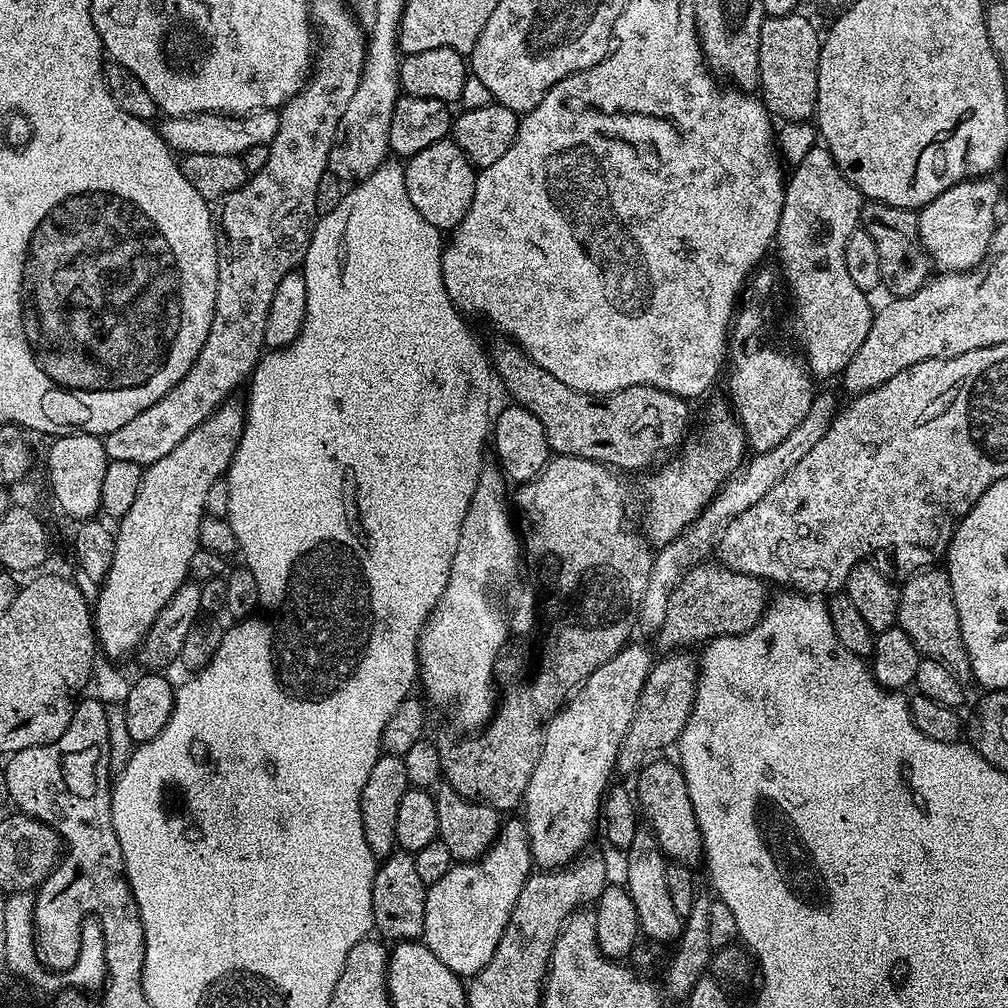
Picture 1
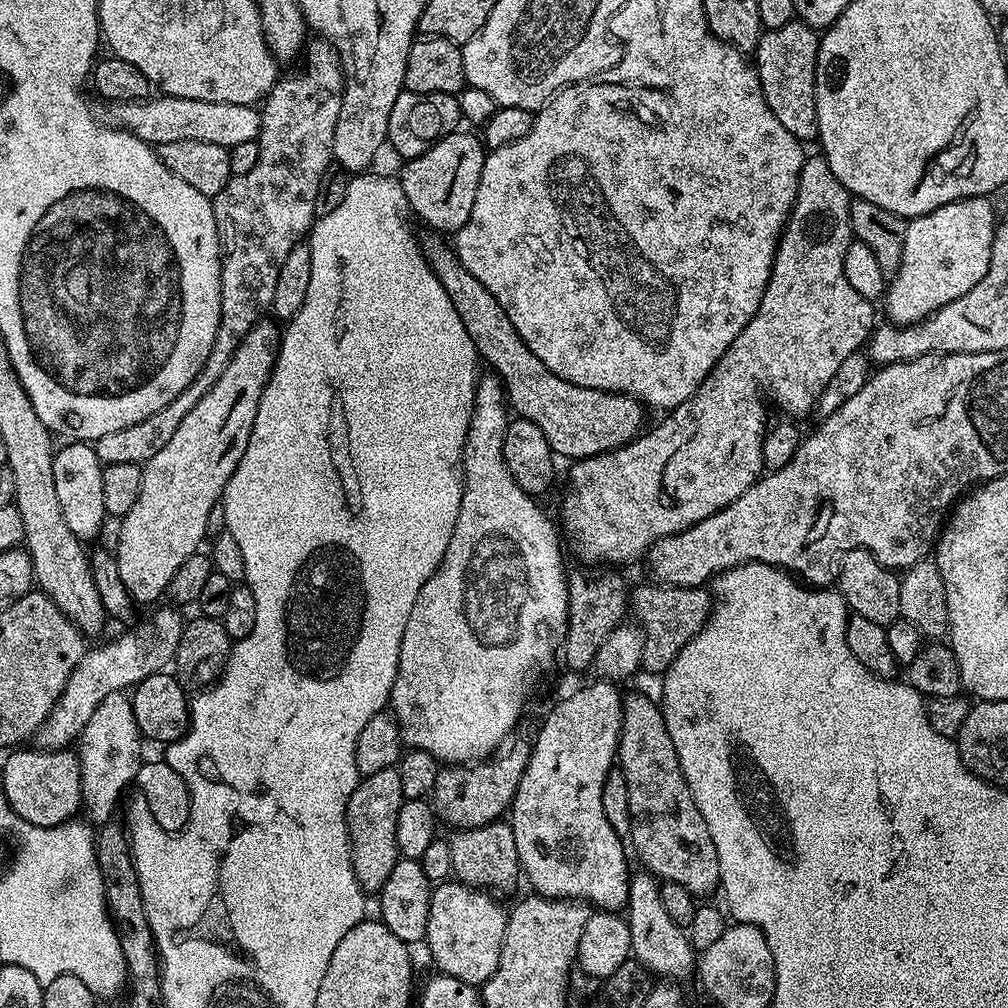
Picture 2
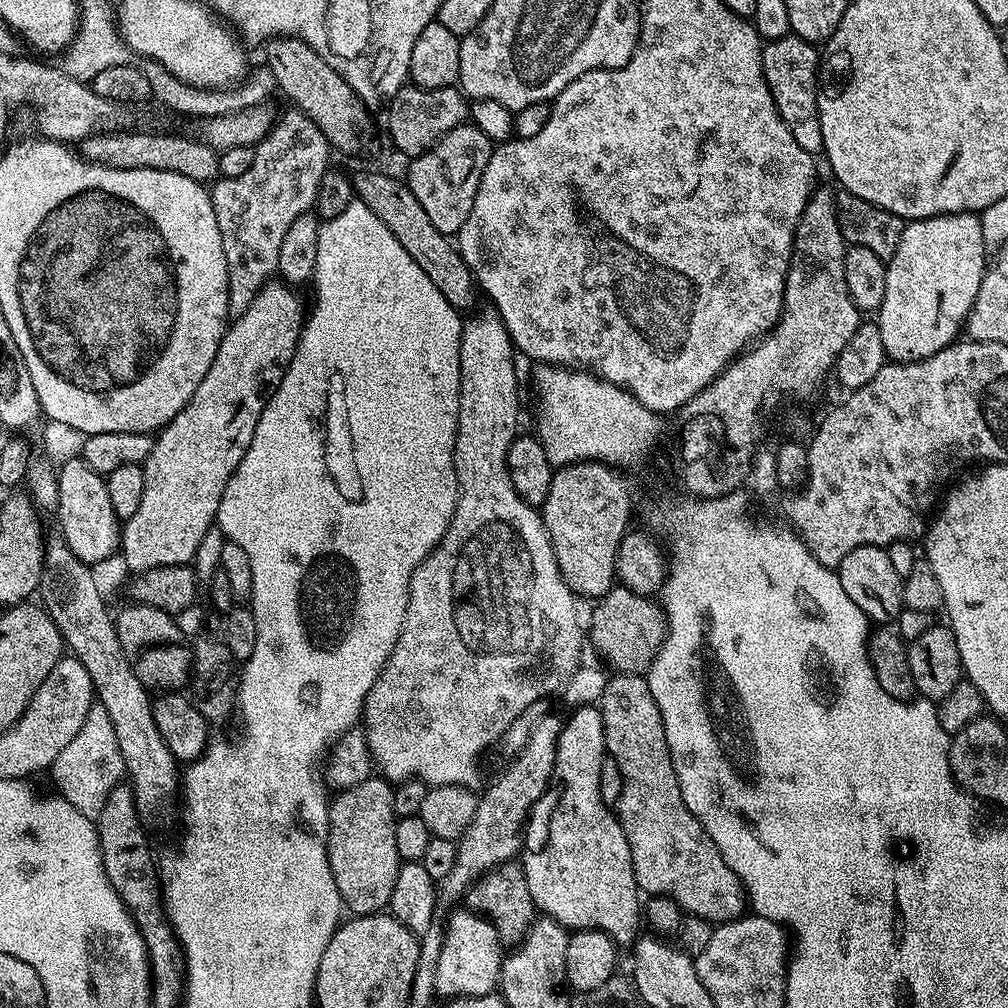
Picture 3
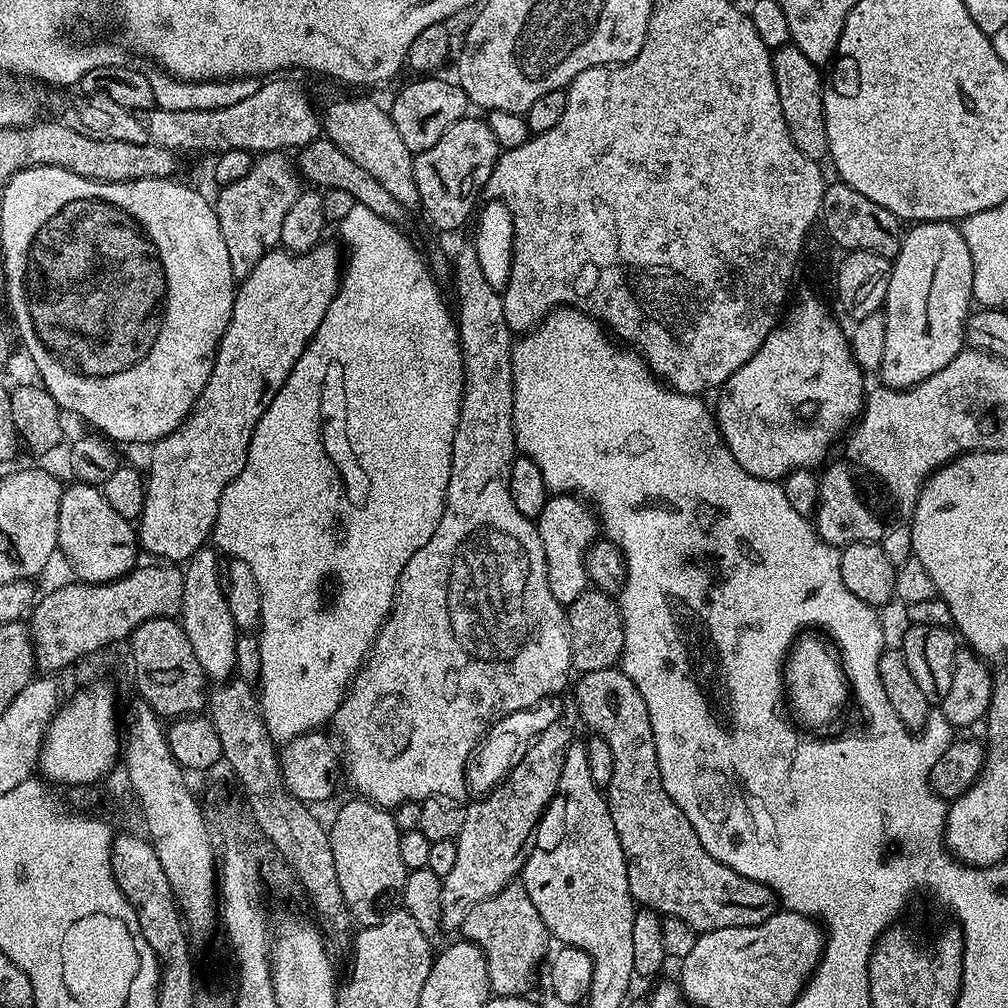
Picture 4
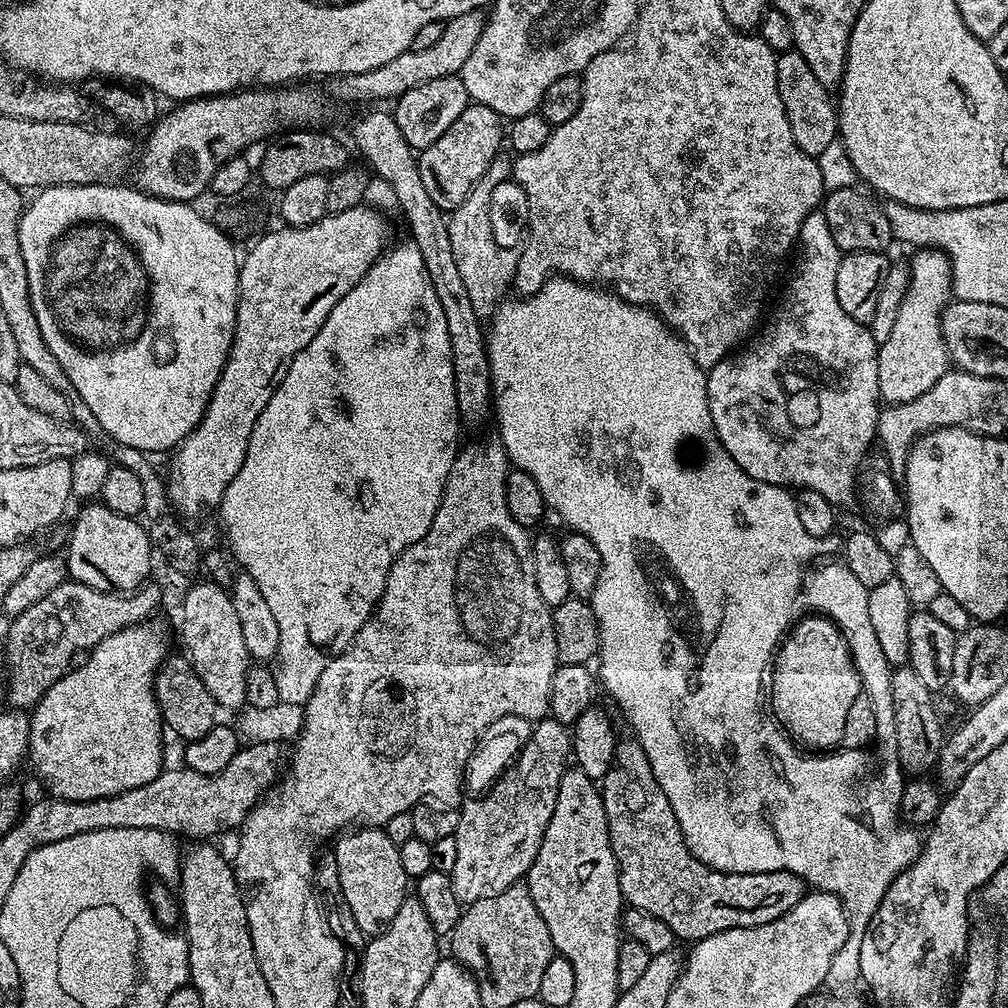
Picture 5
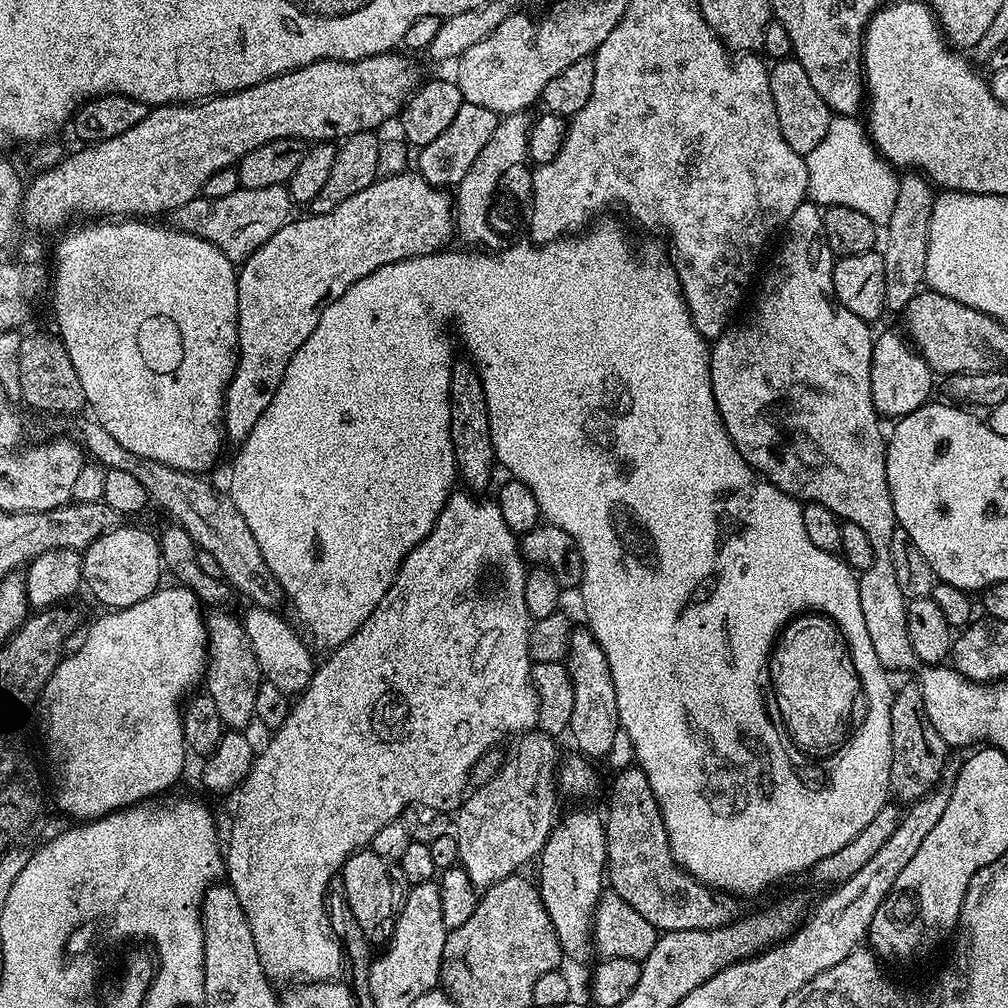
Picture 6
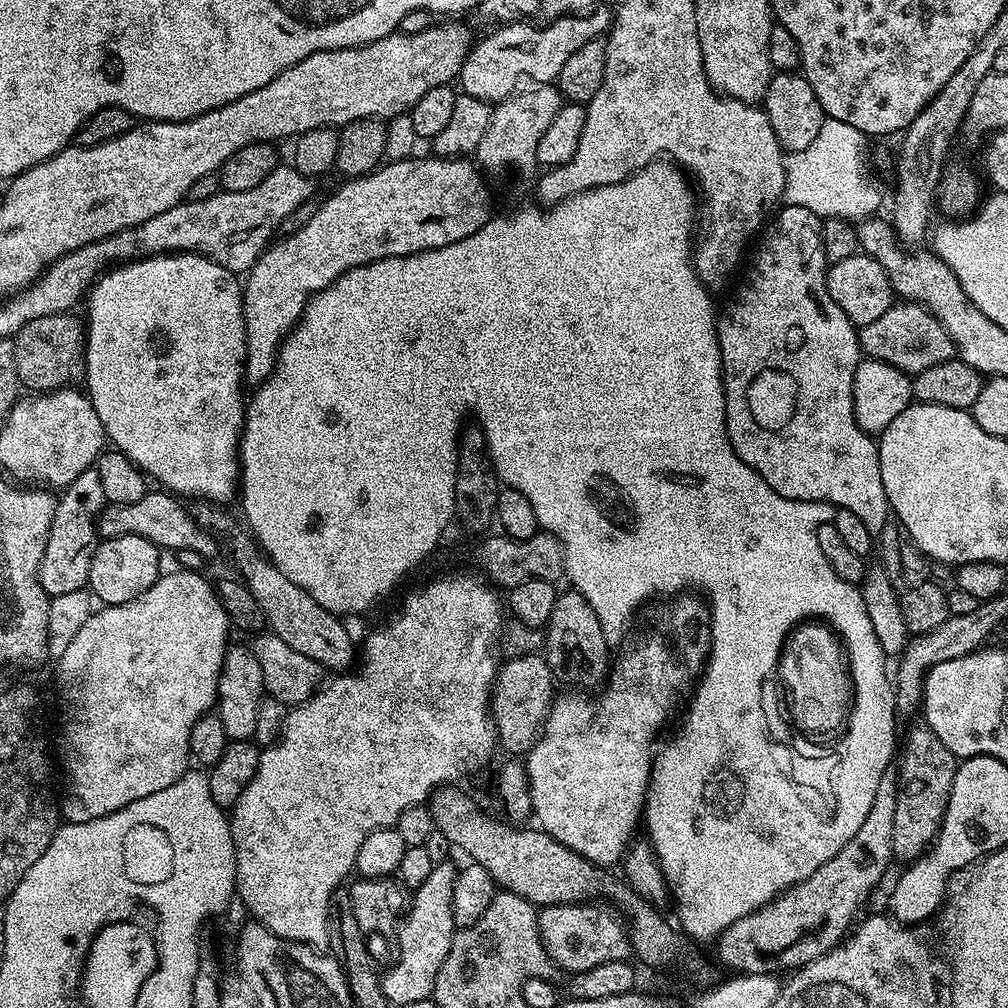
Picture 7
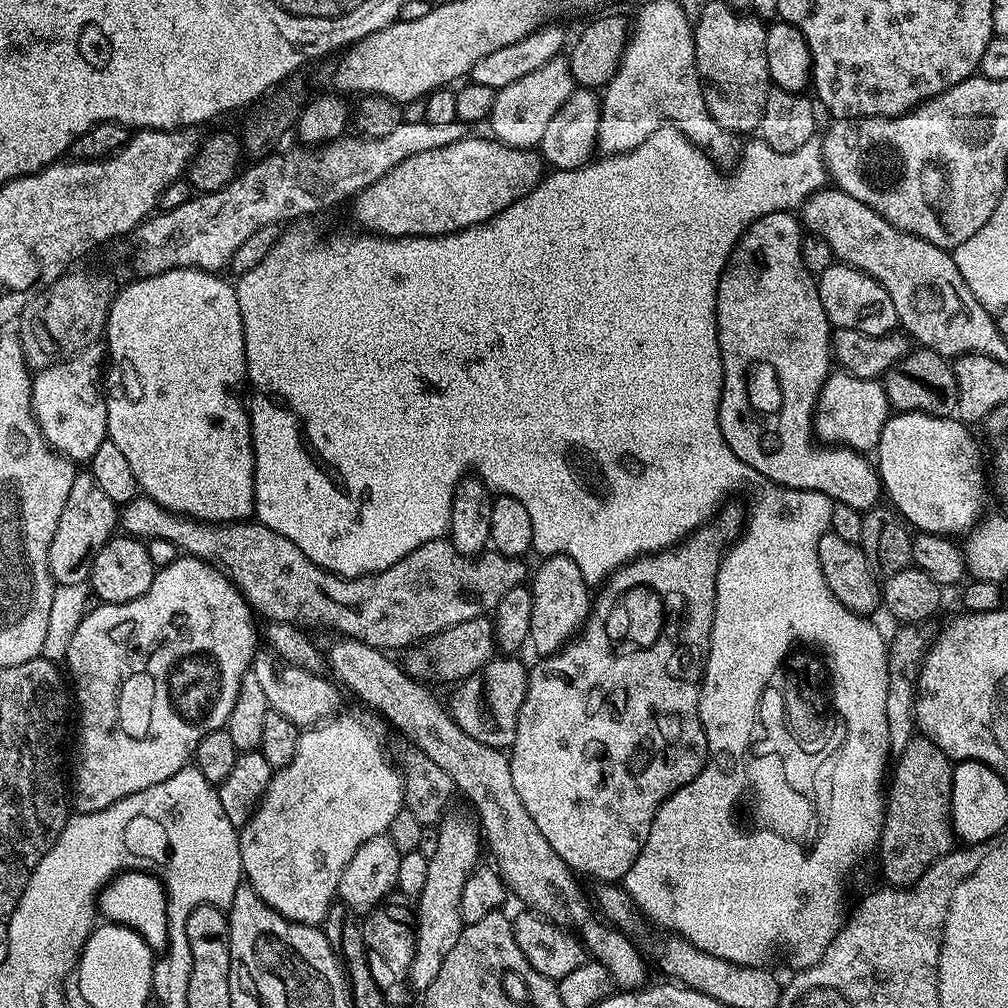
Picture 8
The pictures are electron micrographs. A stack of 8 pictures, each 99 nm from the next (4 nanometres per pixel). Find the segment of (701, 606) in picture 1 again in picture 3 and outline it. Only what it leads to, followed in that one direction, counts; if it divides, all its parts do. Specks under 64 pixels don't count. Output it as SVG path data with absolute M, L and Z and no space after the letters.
M613 586L604 596L595 601L592 621L587 621L586 636L590 648L601 656L609 669L620 674L639 676L647 673L656 656L660 643L664 640L666 621L664 609L655 599L639 596L623 586Z

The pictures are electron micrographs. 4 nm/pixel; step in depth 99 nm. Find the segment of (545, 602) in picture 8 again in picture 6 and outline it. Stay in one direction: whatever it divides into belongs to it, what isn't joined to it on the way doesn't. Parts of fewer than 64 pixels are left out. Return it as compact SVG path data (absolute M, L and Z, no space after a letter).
M580 626L573 631L568 642L566 667L574 686L574 710L570 710L568 732L580 751L577 753L596 762L615 746L616 735L619 737L622 729L618 718L618 694L614 694L614 678L610 678L606 654L602 654L602 646L598 646L587 627Z

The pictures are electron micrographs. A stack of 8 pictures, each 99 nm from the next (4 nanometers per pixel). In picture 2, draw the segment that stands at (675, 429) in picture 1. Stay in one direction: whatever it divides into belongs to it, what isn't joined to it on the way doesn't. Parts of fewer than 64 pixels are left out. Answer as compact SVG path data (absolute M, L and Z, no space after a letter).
M428 235L432 236L423 237L422 240L424 256L434 270L438 282L442 282L446 294L450 294L450 302L454 302L454 310L458 310L458 318L462 318L462 326L466 326L466 334L470 334L479 359L483 363L485 360L492 367L489 369L500 377L509 409L519 419L534 422L534 426L538 426L538 430L542 430L542 434L546 434L546 442L550 442L553 453L557 457L569 456L569 461L572 462L584 460L588 456L597 456L603 452L621 448L623 444L629 444L631 440L640 435L645 427L644 412L646 413L645 405L641 401L618 392L583 388L554 374L554 370L547 368L542 362L542 358L538 358L538 354L534 354L530 350L530 346L518 334L514 322L510 322L510 318L506 314L506 310L502 310L498 298L494 298L494 294L490 294L490 290L486 290L486 286L482 286L482 282L478 282L478 278L474 278L474 274L470 274L470 270L466 270L466 266L462 266L462 262L456 257L455 247L449 241L447 244L444 241L447 239L443 235Z

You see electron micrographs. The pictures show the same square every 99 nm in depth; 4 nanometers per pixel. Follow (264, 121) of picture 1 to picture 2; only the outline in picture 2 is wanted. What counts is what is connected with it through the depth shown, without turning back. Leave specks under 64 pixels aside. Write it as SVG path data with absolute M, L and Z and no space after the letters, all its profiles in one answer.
M163 94L147 100L118 100L107 105L107 123L113 128L133 132L146 143L159 146L166 142L214 142L230 149L260 135L260 108L234 102L202 102L198 98L174 98Z

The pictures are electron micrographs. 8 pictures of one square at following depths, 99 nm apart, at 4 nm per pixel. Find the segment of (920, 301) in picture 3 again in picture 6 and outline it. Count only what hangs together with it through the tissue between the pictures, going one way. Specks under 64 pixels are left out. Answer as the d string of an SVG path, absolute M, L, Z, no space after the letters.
M899 331L884 332L875 337L872 346L872 365L870 366L870 394L881 418L899 418L918 410L929 403L934 373L920 353Z

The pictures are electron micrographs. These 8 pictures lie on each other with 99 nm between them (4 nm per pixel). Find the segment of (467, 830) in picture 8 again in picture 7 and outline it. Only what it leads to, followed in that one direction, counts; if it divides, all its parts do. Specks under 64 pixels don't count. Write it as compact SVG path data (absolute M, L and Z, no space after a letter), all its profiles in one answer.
M452 862L434 864L426 882L411 893L406 915L399 925L400 957L393 962L392 969L380 977L380 985L389 1005L406 1006L410 1002L422 1002L431 997L438 970L442 970L450 942L458 931L454 922L454 878L457 871L457 865L452 865Z

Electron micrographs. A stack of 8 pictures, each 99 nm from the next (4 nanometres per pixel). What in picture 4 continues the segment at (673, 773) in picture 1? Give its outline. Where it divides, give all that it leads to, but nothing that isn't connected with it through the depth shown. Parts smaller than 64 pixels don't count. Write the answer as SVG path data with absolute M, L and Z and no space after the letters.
M619 667L586 672L579 679L574 699L578 704L583 727L588 727L589 733L603 738L614 754L614 774L610 777L606 799L610 818L614 818L614 830L618 830L618 842L622 842L633 901L637 905L651 908L661 917L682 918L682 922L686 922L686 926L690 926L698 934L758 926L766 922L766 918L778 911L774 893L762 882L746 878L730 866L718 862L718 858L706 854L706 846L698 842L698 834L694 834L694 826L690 826L690 818L686 818L674 798L666 794L666 786L662 786L662 774L658 770L658 750L654 750L650 714L646 714L646 702L642 702L638 686L634 686L634 682L630 682L630 678L626 678Z

